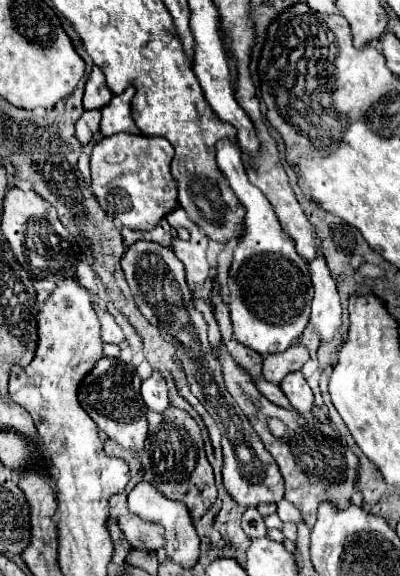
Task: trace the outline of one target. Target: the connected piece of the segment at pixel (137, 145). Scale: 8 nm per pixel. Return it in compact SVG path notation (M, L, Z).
M116 133L102 137L92 151L92 193L108 217L118 219L128 229L152 231L156 223L178 207L176 179L170 173L174 149L164 137Z

